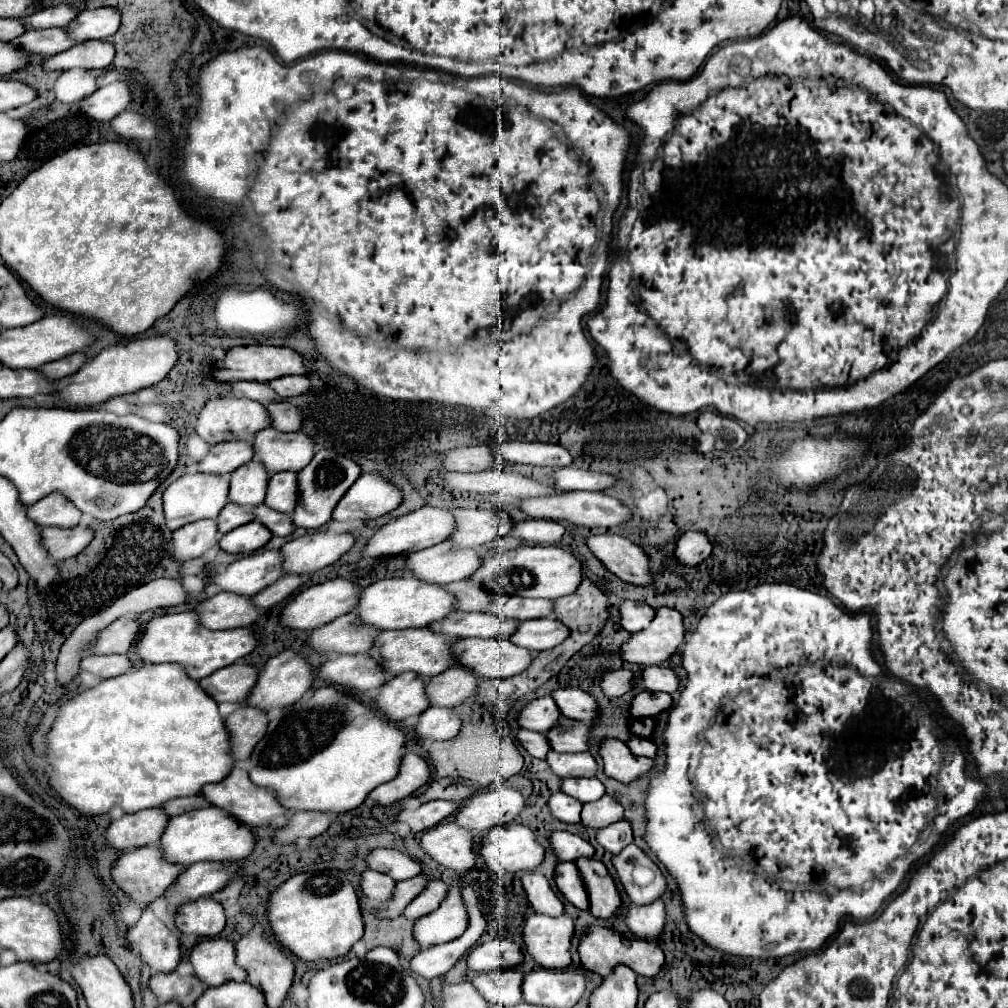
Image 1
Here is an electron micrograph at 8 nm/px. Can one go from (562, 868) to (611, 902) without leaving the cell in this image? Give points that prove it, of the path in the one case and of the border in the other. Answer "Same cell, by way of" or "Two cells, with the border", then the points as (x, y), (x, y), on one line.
Two cells, with the border (574, 862), (577, 865), (577, 868), (579, 868), (579, 872), (581, 872), (581, 876), (585, 881), (587, 892), (589, 893), (589, 910)

